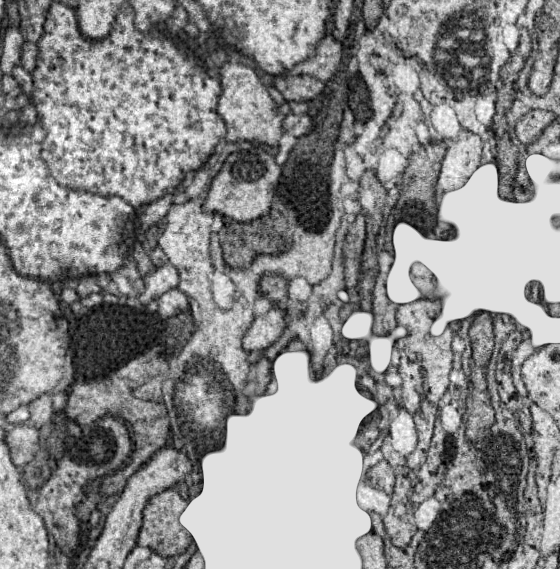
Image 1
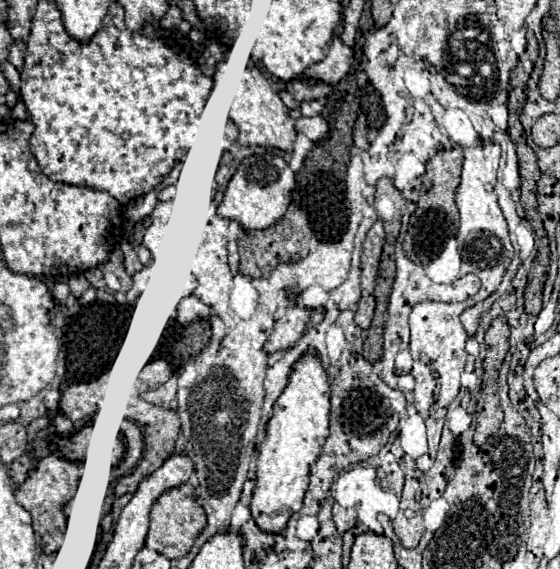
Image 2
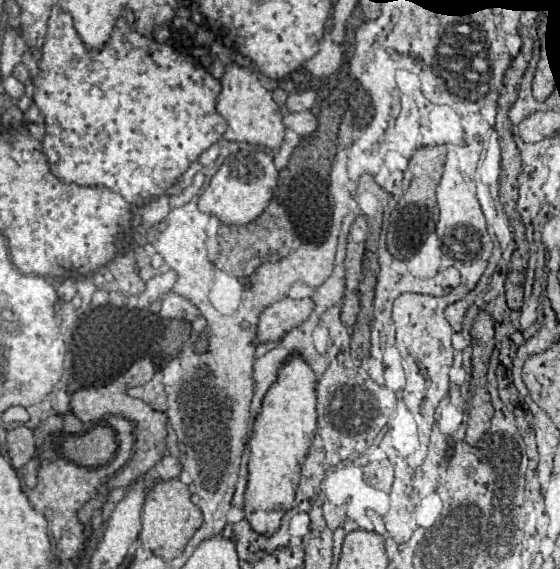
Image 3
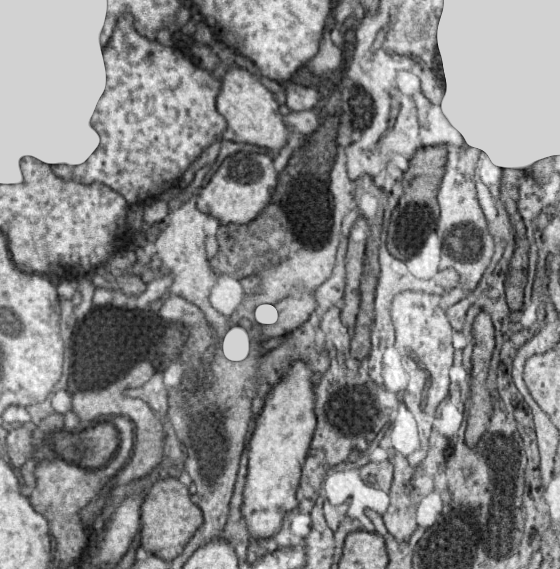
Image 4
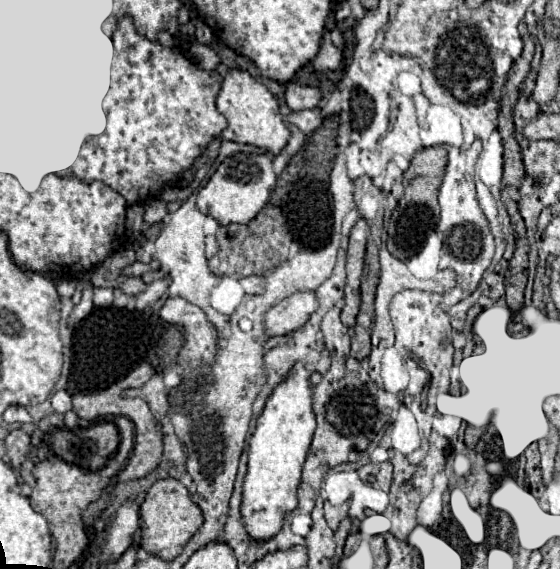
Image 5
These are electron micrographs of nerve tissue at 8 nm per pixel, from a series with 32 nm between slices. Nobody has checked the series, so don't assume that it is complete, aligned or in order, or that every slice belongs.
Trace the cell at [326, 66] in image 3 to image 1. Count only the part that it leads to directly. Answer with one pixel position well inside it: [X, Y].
[328, 56]

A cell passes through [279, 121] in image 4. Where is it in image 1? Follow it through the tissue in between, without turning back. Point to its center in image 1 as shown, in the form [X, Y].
[251, 115]

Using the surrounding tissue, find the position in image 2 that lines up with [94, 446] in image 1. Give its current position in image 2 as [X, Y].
[83, 443]

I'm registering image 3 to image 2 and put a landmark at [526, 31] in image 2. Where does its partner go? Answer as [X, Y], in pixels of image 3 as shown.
[520, 29]

